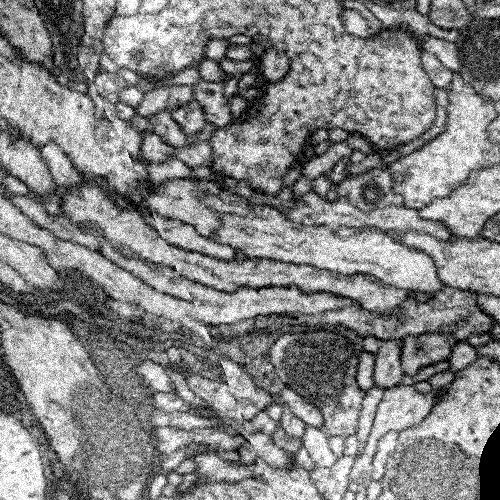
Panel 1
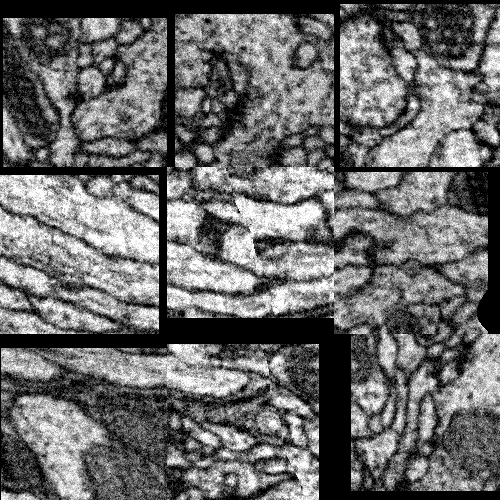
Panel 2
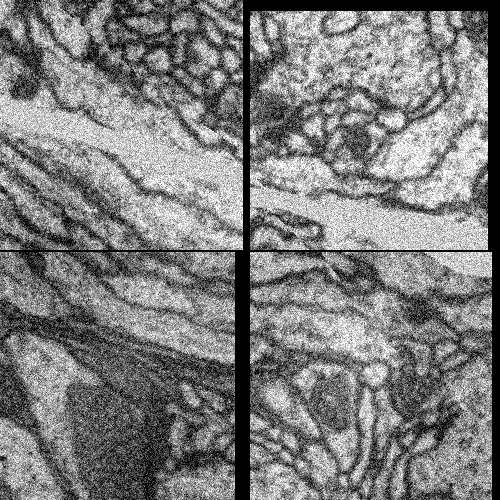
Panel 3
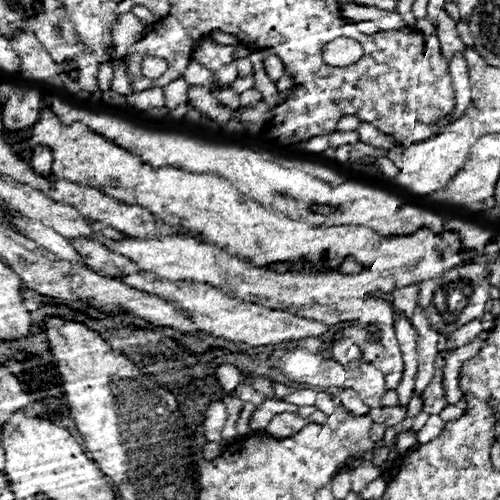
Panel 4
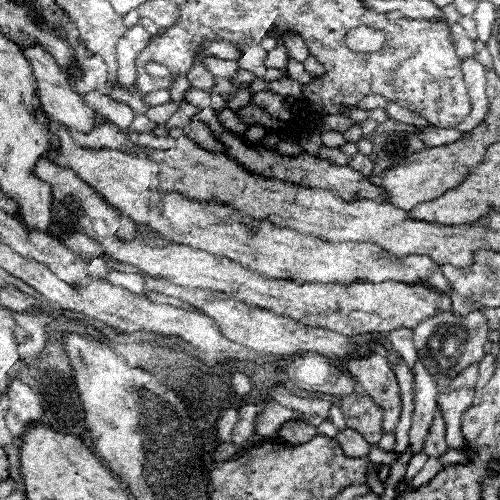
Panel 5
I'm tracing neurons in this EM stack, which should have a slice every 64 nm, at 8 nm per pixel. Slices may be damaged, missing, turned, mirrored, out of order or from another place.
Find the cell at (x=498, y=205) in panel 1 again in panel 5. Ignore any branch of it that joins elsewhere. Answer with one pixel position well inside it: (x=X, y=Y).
(x=487, y=189)

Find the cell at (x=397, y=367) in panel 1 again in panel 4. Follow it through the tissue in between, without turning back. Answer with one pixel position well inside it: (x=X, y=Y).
(x=427, y=337)

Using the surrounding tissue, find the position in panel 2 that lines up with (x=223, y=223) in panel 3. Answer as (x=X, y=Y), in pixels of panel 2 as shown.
(x=201, y=250)

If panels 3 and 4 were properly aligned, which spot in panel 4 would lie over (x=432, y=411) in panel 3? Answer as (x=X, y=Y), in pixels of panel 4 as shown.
(x=473, y=316)

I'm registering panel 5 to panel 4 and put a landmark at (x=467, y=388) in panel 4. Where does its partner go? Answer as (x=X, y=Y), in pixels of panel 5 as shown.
(x=463, y=432)

